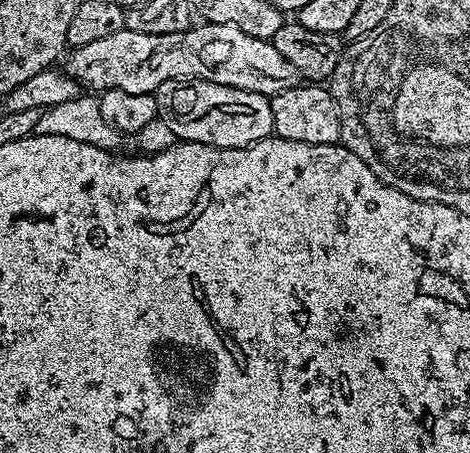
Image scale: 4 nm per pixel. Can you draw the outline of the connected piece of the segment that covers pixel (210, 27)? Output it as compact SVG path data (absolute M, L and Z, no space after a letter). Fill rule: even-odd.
M203 22L192 25L185 32L165 32L150 34L149 32L133 32L129 29L113 32L113 36L105 36L102 40L93 40L93 44L74 47L70 51L71 59L65 65L66 73L70 74L80 87L91 92L120 90L130 94L154 94L161 84L166 82L186 82L192 78L205 80L213 84L221 84L229 88L237 88L254 94L272 95L285 92L289 88L300 85L299 73L293 68L281 52L266 38L249 36L229 24L213 24Z

